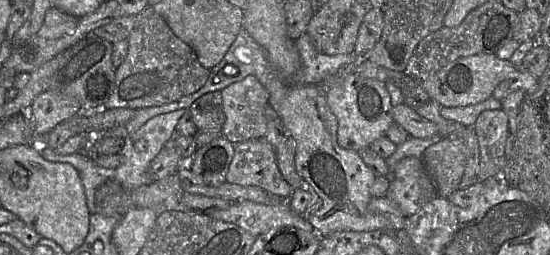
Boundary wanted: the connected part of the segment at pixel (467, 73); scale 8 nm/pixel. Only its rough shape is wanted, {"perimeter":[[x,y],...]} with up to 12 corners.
{"perimeter":[[493,54],[459,58],[420,81],[431,100],[490,98],[517,69]]}

